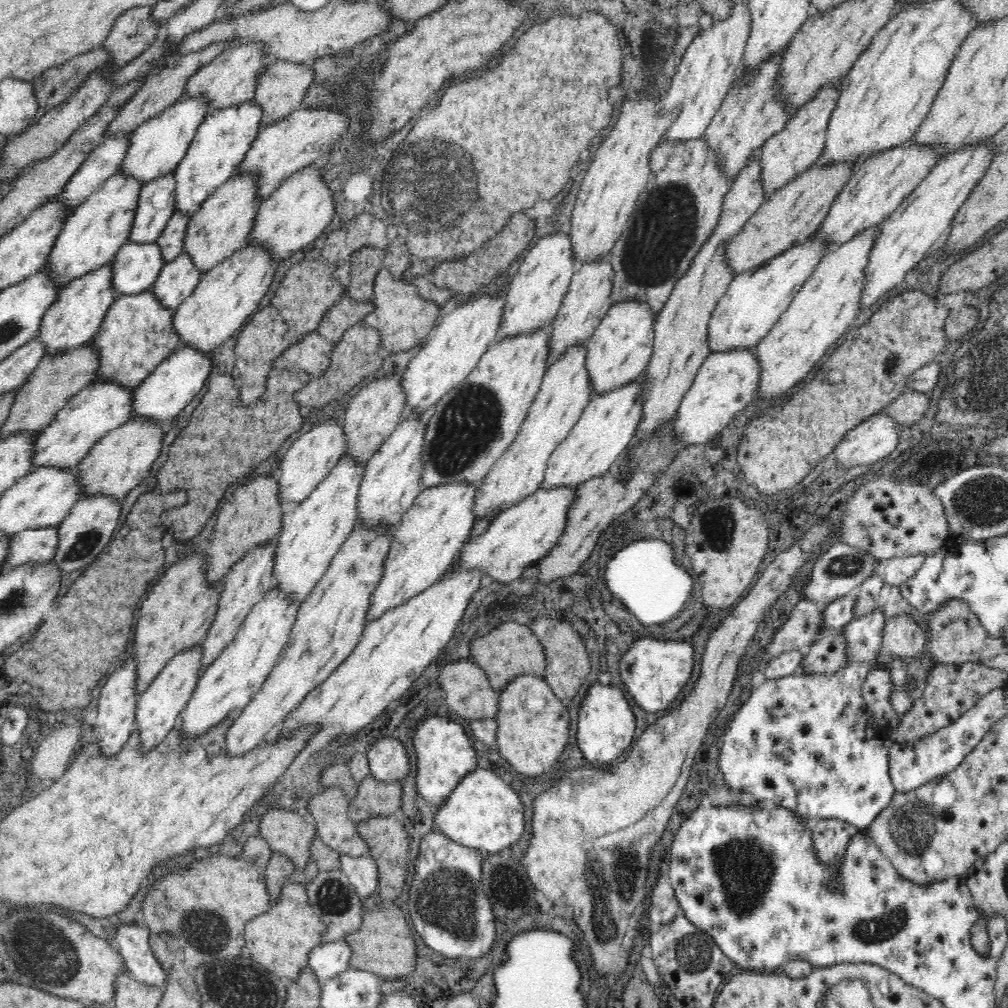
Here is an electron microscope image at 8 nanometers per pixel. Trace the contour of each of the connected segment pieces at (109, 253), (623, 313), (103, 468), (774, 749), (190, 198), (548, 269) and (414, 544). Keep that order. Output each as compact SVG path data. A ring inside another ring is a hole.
M114 174L66 218L42 271L58 289L110 264L120 247L129 240L141 188L141 182L133 177Z
M630 297L628 299L623 299L618 301L617 303L613 303L611 307L609 307L607 314L605 317L600 321L600 324L596 327L596 330L594 331L594 334L587 340L587 369L588 374L591 375L591 383L594 389L592 390L592 396L594 396L596 393L600 393L603 391L609 391L612 390L613 387L621 387L625 383L632 382L633 379L635 379L637 376L643 375L646 373L647 364L652 356L652 348L653 348L653 342L654 342L654 333L655 333L655 322L656 318L658 317L658 312L654 310L654 307L650 305L646 301L646 299L642 297Z
M129 420L126 424L105 434L81 459L76 466L74 477L78 479L80 500L90 500L92 497L110 497L122 502L142 478L148 474L150 466L160 454L162 431L164 425L145 424L144 420Z
M874 609L868 614L861 617L855 617L851 622L840 630L847 639L848 645L848 666L832 672L832 674L794 674L784 676L784 678L768 679L766 678L764 684L754 688L743 700L741 706L738 708L735 715L732 716L731 721L726 726L726 730L722 736L722 750L719 755L719 771L724 775L724 780L730 788L744 792L746 796L752 796L755 802L772 803L788 807L796 811L806 820L815 821L817 819L831 819L836 818L840 821L852 824L858 830L864 830L880 814L881 810L889 805L895 793L894 785L890 779L890 769L888 762L889 748L892 745L890 740L885 737L885 732L882 728L875 724L873 714L870 712L868 705L862 698L860 693L861 686L868 674L868 671L873 668L873 662L877 657L877 652L880 650L883 638L883 631L885 628L886 615L882 609Z
M252 100L242 102L242 104L230 106L227 109L215 110L209 112L204 120L197 126L192 142L189 144L188 152L184 158L176 165L173 170L173 180L176 181L174 187L174 209L175 212L184 216L192 216L197 210L200 210L202 203L216 190L222 186L228 179L234 176L237 166L243 161L243 158L252 146L253 139L256 138L261 126L261 109L253 104Z
M564 232L543 236L530 248L530 252L520 261L518 274L510 278L510 289L506 292L507 304L504 306L503 322L497 340L508 335L530 332L536 327L544 327L552 322L568 292L571 278L577 269L574 243Z
M456 482L424 488L395 528L383 581L372 597L367 622L380 618L389 607L400 606L413 595L420 594L448 570L458 551L466 547L465 543L470 538L470 531L477 520L475 499L479 486L479 482Z

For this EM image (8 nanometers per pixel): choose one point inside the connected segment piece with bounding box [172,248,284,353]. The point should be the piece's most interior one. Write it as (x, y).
(226, 295)

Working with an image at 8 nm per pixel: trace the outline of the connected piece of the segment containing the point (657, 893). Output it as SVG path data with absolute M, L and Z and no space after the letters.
M665 870L658 876L648 898L650 901L648 920L653 928L670 922L681 912L678 899L672 889L672 883L670 883Z

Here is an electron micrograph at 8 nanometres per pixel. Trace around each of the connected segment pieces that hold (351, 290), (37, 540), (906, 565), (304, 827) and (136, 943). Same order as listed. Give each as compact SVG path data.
M378 248L358 249L351 254L350 275L351 280L346 286L346 294L358 301L373 300L373 286L376 273L384 266L386 254Z
M57 527L23 530L10 536L1 575L24 565L38 565L53 558L57 550Z
M920 555L916 557L897 557L894 559L878 560L876 565L876 574L893 588L897 588L906 582L908 578L916 574L922 567L924 558Z
M268 810L262 814L259 824L259 835L269 844L273 851L285 854L296 866L297 871L304 870L311 859L310 843L317 837L315 823L306 822L300 814L284 810Z
M140 920L136 926L134 926L134 924L122 923L120 924L120 928L115 932L113 944L121 954L121 958L124 960L126 972L133 979L146 985L164 988L167 974L158 963L158 960L153 955L152 949L148 944L149 932L150 930L146 924Z

